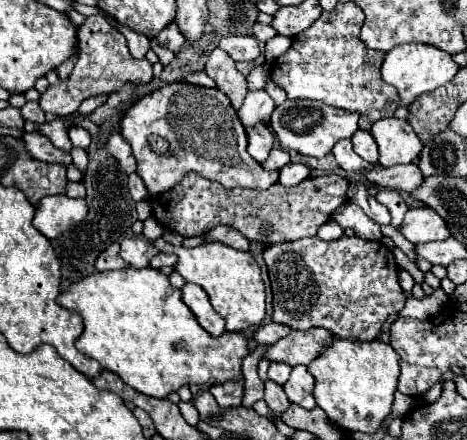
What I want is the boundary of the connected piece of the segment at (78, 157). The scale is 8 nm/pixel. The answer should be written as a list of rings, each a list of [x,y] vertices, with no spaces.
[[[73,147],[71,151],[73,164],[78,166],[78,168],[85,172],[88,166],[88,155],[86,150],[82,148]]]

